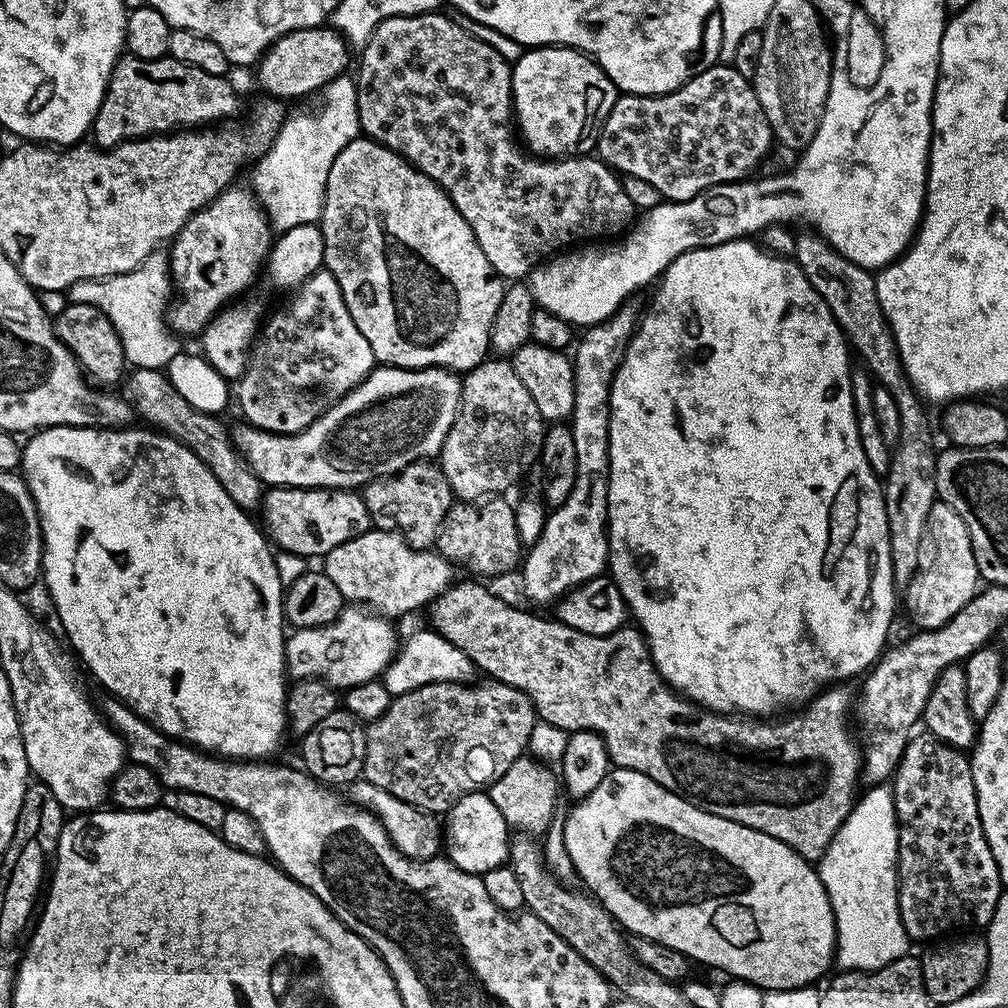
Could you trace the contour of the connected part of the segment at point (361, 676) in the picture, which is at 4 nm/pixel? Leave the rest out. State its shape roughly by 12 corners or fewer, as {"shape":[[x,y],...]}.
{"shape":[[348,606],[325,628],[293,631],[293,681],[368,684],[398,651],[379,614]]}

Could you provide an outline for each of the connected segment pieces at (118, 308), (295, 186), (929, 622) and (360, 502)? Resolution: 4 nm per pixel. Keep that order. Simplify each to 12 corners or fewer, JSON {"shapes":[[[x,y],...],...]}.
{"shapes":[[[169,257],[83,280],[132,368],[164,370],[177,337],[166,319]],[[355,79],[283,121],[254,164],[280,232],[319,221],[330,166],[361,135]],[[933,504],[906,586],[920,630],[978,592],[966,522]],[[272,486],[263,527],[277,549],[323,558],[370,528],[347,488]]]}

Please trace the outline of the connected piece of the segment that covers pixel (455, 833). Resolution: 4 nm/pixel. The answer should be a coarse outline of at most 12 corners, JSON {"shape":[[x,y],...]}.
{"shape":[[487,791],[447,813],[447,859],[468,870],[509,859],[510,827]]}

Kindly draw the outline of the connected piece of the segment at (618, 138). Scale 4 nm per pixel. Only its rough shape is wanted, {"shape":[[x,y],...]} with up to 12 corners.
{"shape":[[717,62],[621,95],[595,151],[665,201],[751,177],[772,144]]}

